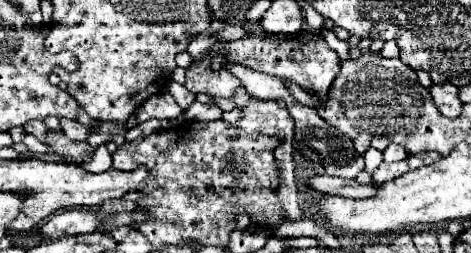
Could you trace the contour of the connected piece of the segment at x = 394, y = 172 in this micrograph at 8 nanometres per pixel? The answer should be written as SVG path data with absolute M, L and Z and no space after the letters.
M401 160L401 162L393 162L393 164L383 162L383 164L373 172L373 182L383 184L383 182L389 182L389 180L395 180L395 178L403 176L405 172L409 172L409 166L407 166L405 160Z

